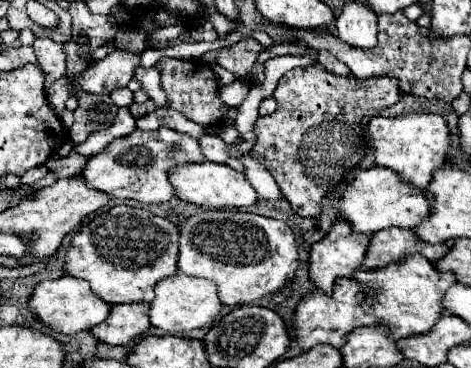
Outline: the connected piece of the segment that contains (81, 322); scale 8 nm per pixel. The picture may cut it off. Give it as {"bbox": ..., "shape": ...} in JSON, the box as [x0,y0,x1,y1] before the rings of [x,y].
{"bbox":[29,275,109,333],"shape":[[[65,275],[61,279],[55,281],[41,281],[31,299],[29,299],[29,307],[33,313],[37,313],[37,317],[49,325],[53,331],[57,333],[79,333],[79,331],[87,331],[93,329],[95,325],[99,325],[101,321],[105,321],[105,317],[109,317],[109,303],[101,301],[91,289],[89,283],[71,275]]]}

